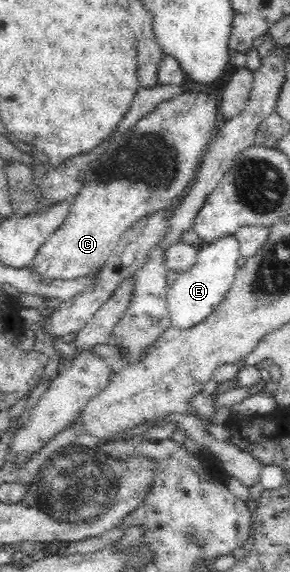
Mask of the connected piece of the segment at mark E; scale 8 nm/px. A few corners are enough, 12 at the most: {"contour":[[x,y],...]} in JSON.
{"contour":[[233,235],[200,244],[194,265],[168,286],[171,325],[204,321],[232,285]]}

